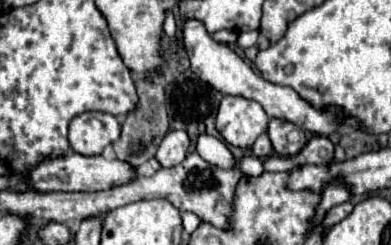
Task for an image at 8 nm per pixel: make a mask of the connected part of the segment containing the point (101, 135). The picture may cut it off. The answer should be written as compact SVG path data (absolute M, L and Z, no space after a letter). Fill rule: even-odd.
M86 111L72 119L68 141L80 155L100 155L120 135L120 123L114 115L102 111Z

